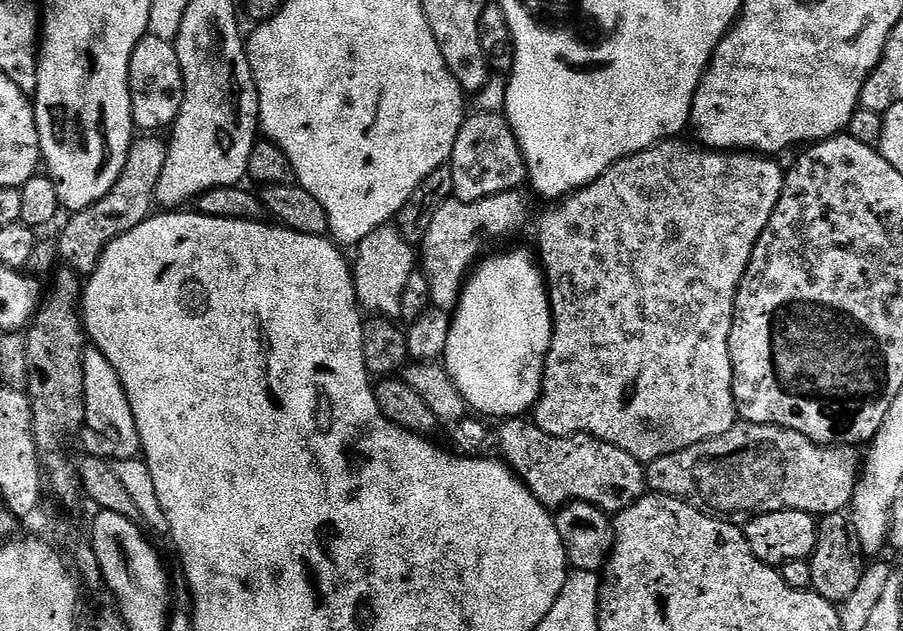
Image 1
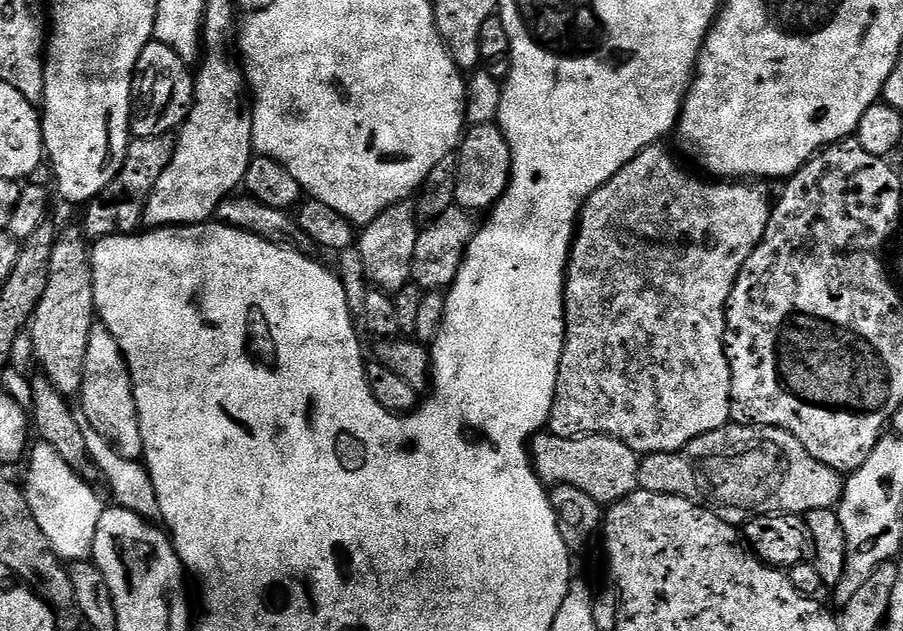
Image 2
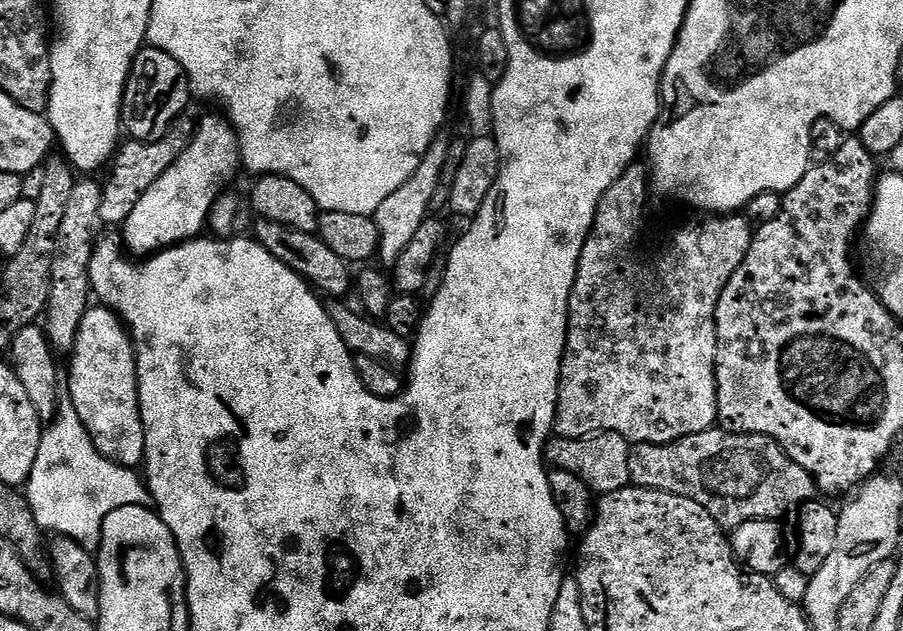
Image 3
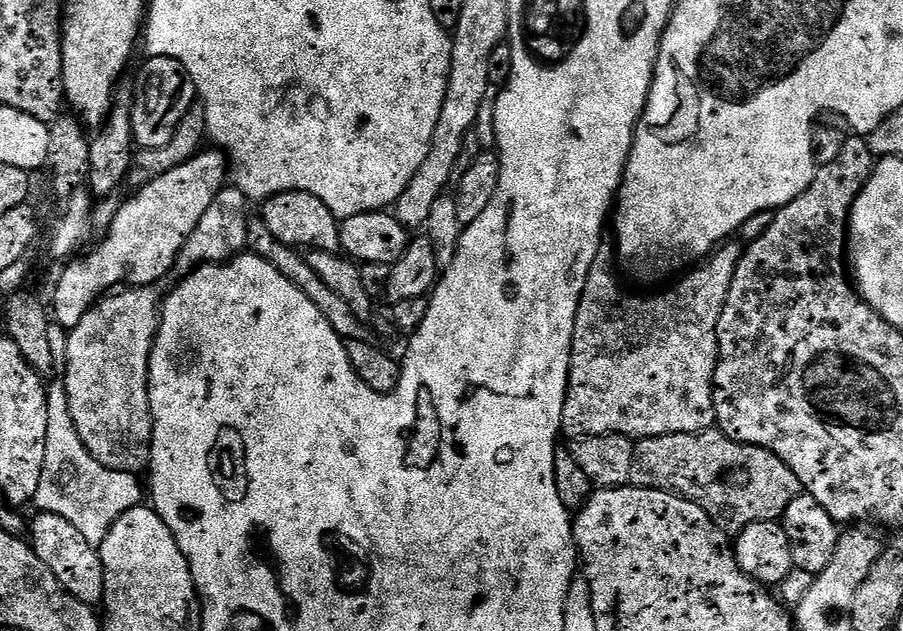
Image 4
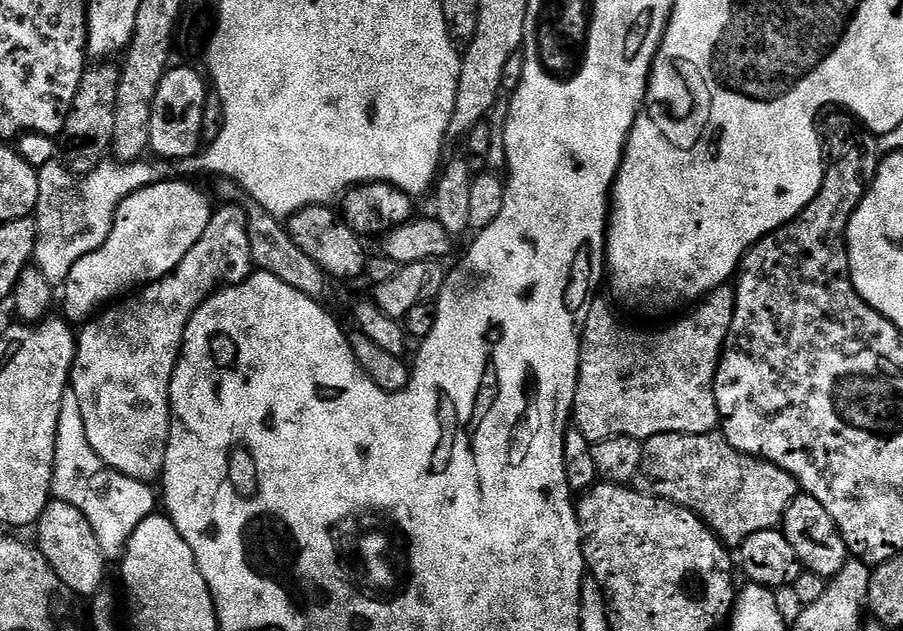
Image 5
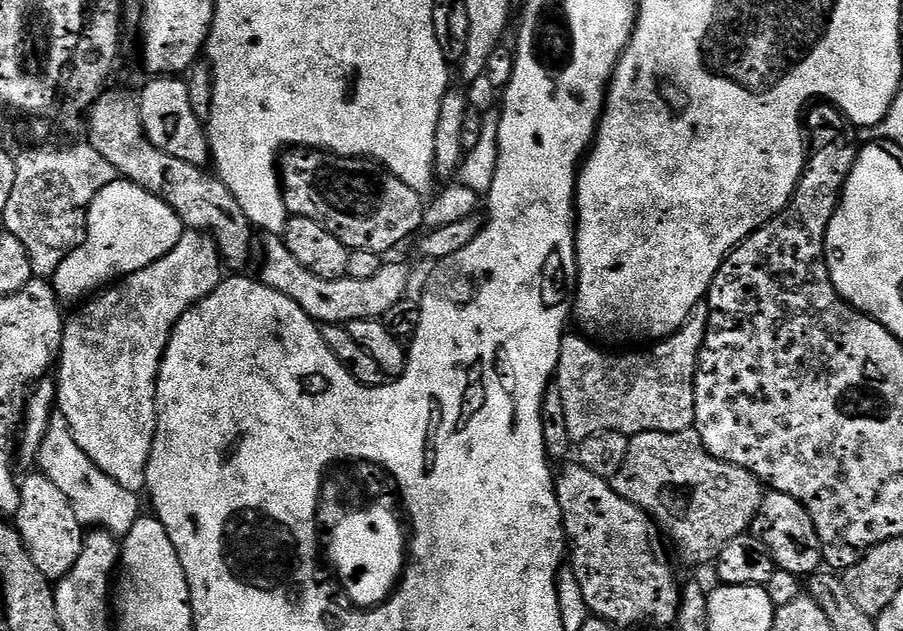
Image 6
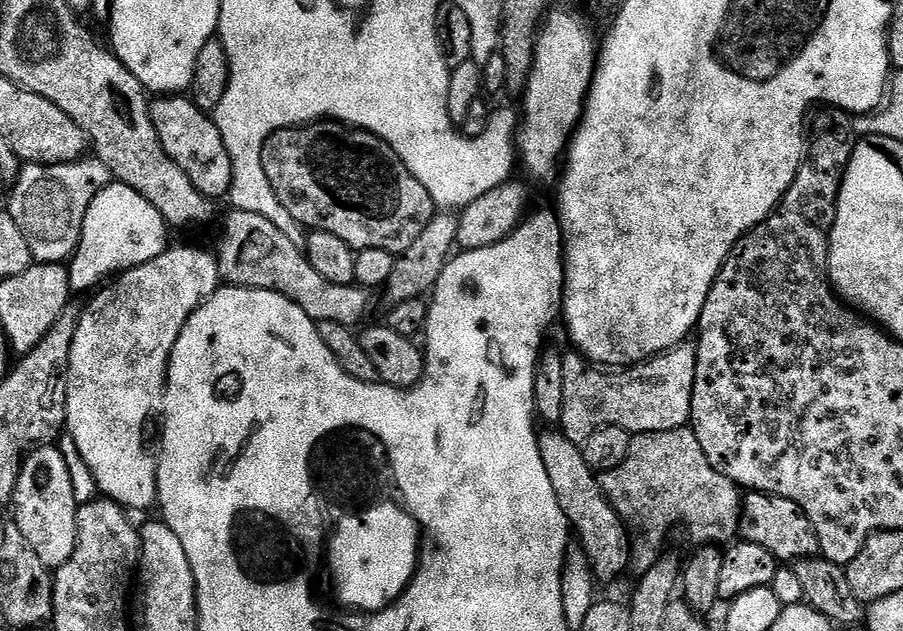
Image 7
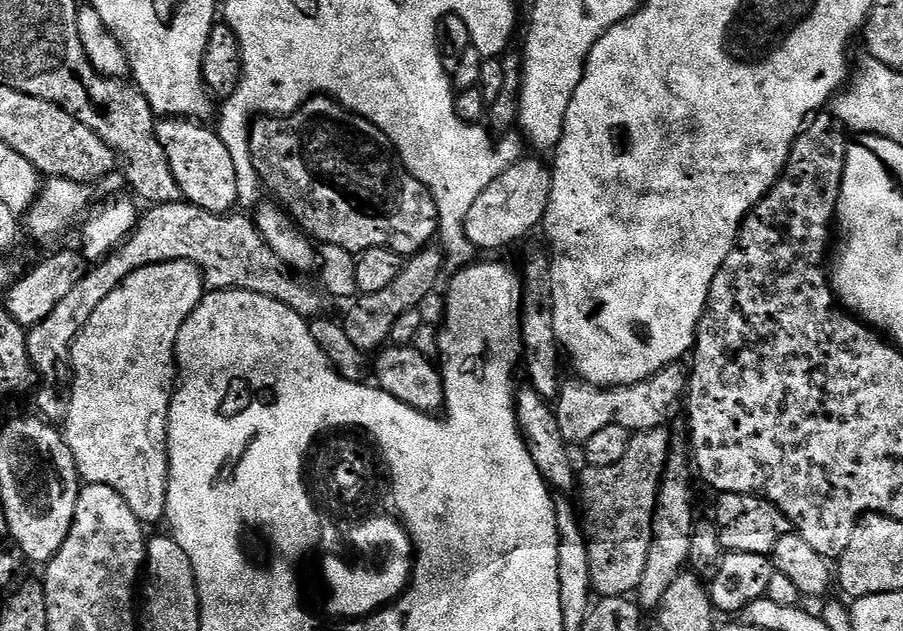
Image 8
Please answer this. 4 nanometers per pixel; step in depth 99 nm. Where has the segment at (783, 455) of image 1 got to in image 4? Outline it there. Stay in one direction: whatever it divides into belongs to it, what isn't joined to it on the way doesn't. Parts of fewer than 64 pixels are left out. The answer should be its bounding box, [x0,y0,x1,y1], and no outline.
[630,430,802,534]

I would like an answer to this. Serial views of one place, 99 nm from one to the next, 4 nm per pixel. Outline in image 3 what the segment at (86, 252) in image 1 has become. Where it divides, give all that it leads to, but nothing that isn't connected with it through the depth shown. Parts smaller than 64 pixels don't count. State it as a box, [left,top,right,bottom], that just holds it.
[100,114,197,226]

